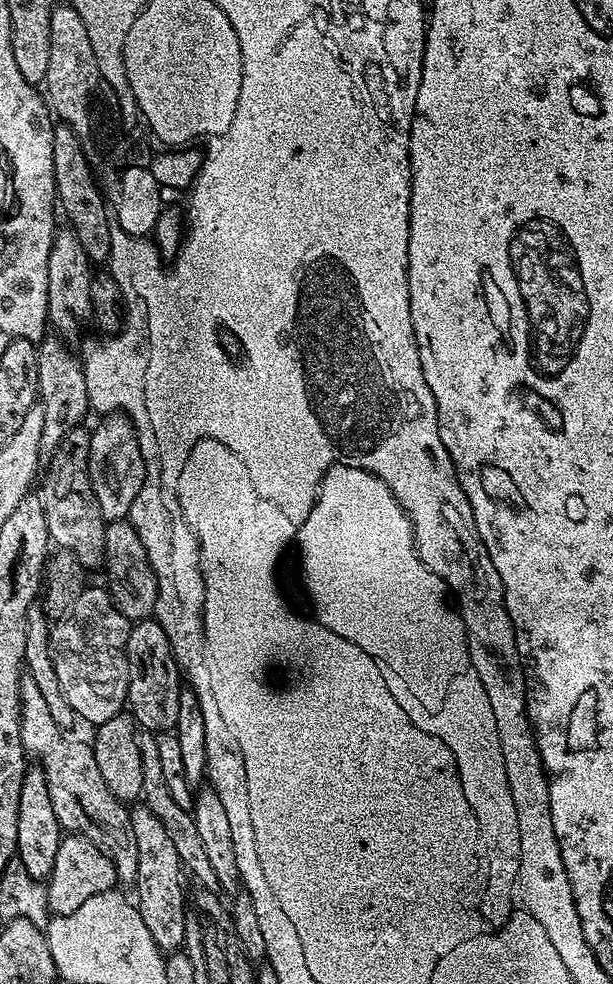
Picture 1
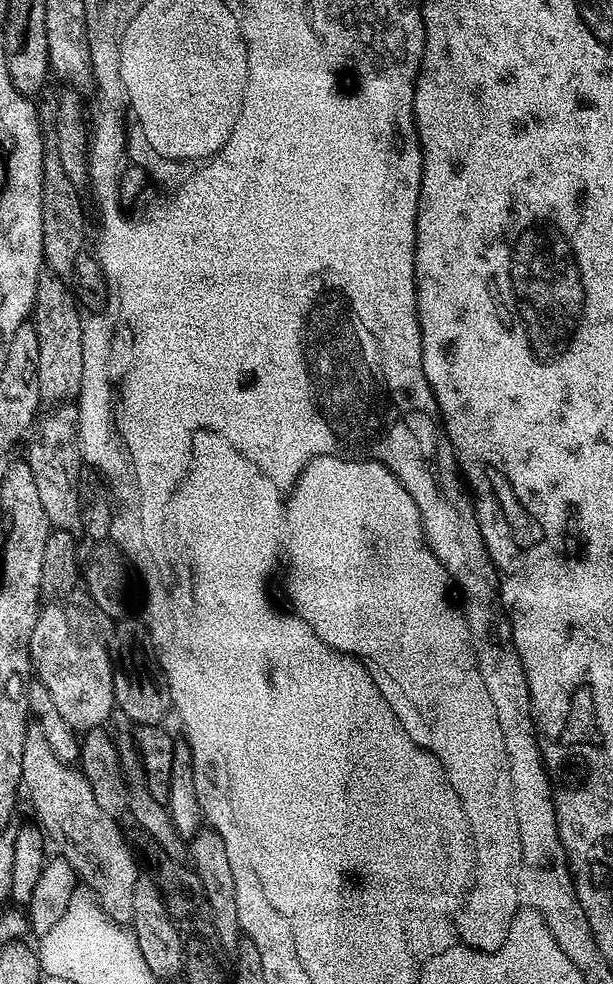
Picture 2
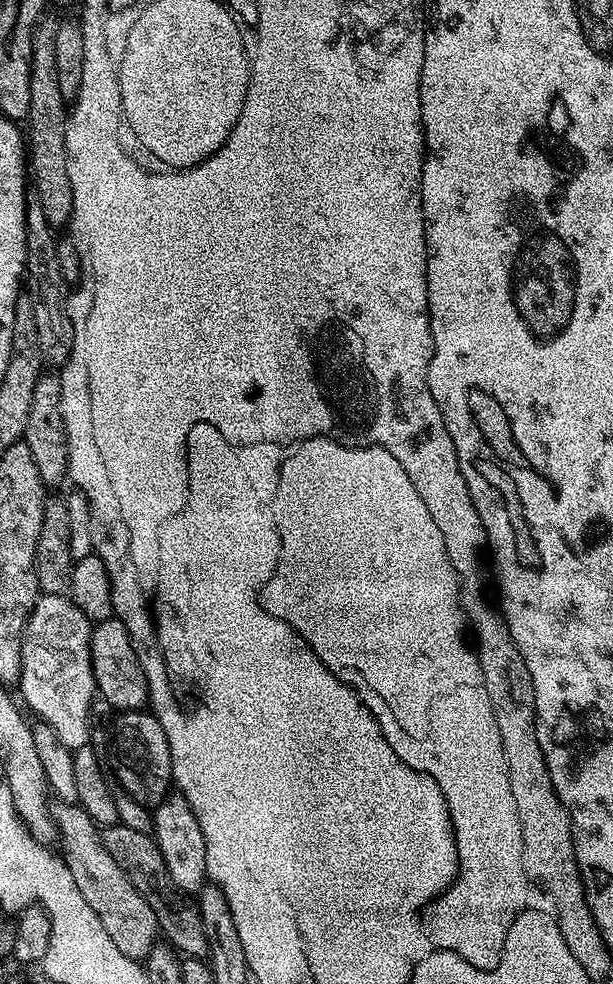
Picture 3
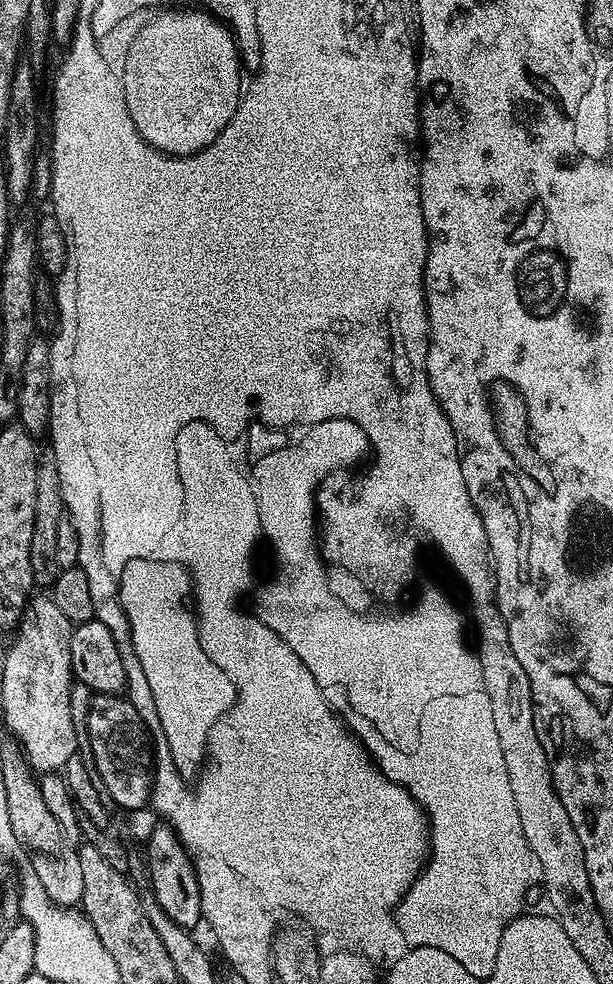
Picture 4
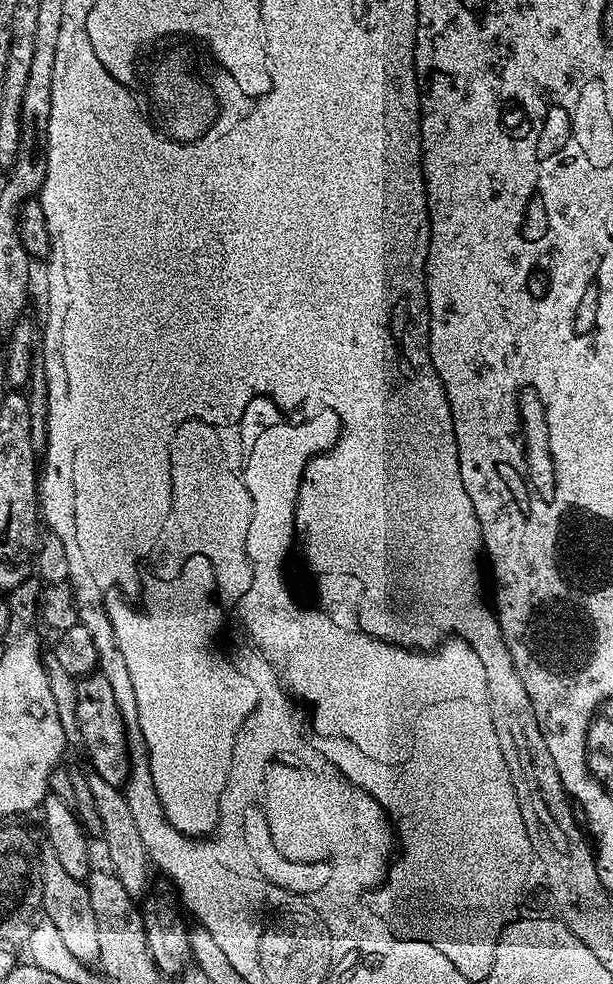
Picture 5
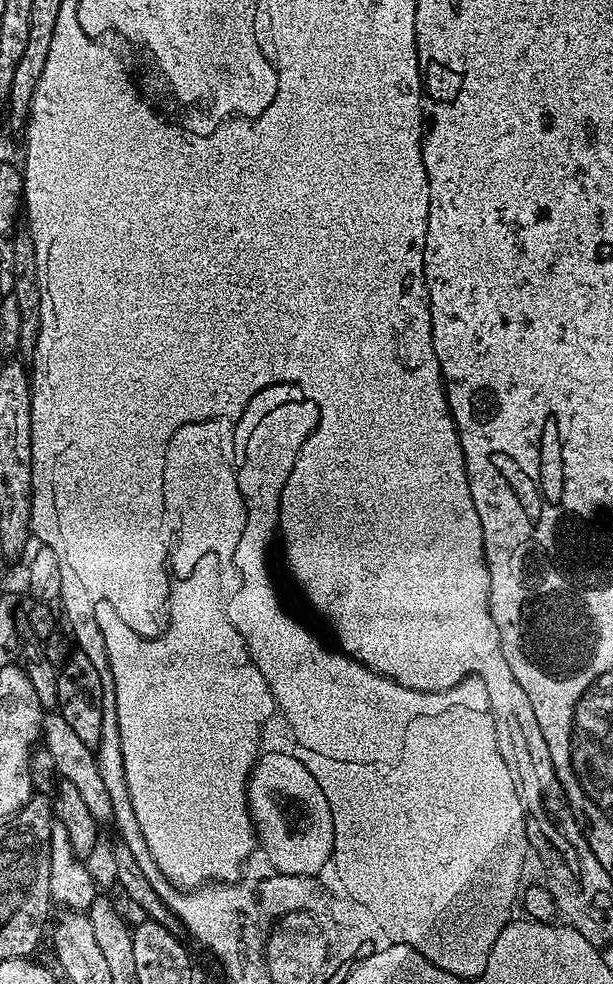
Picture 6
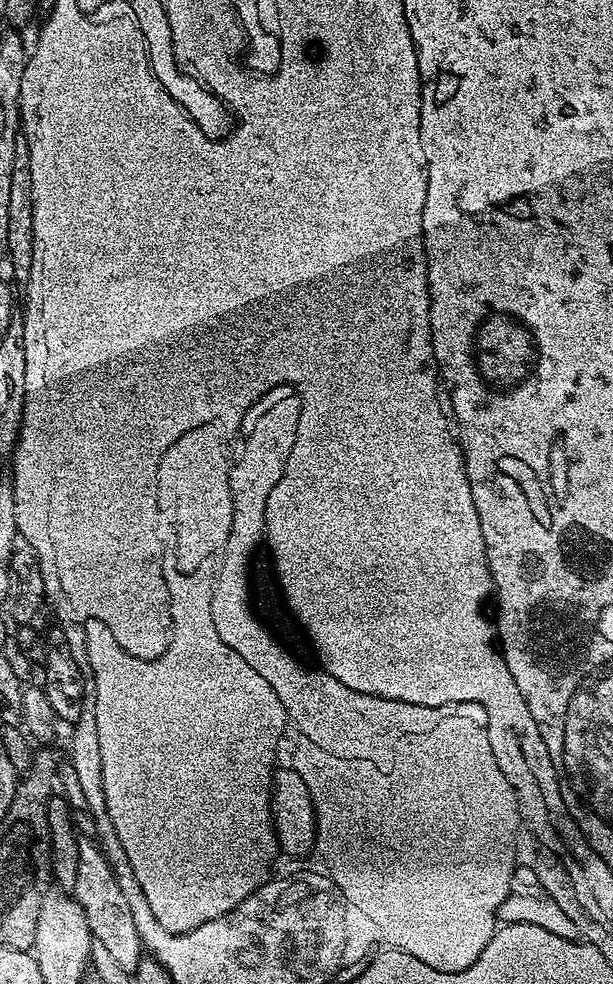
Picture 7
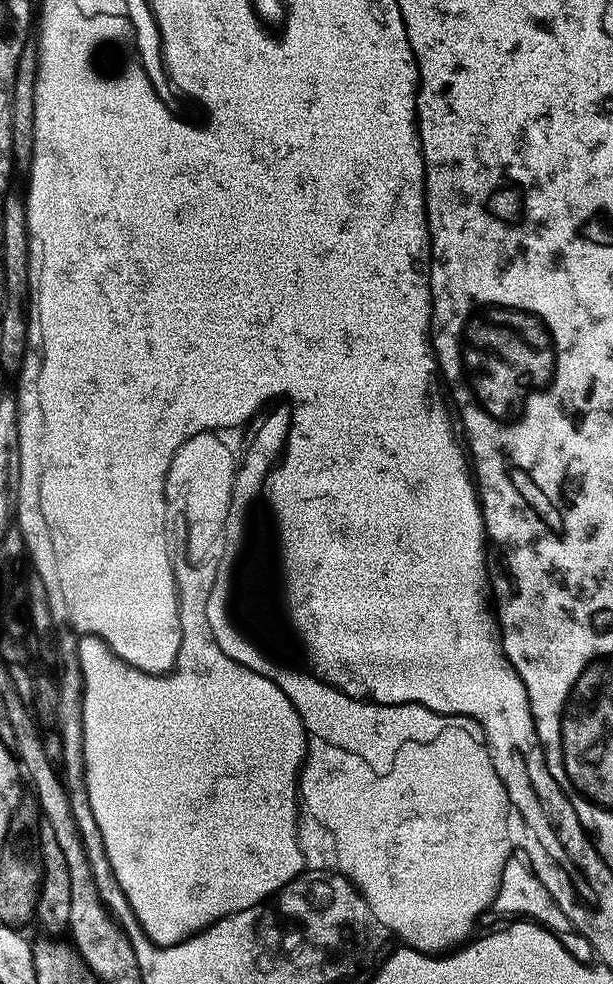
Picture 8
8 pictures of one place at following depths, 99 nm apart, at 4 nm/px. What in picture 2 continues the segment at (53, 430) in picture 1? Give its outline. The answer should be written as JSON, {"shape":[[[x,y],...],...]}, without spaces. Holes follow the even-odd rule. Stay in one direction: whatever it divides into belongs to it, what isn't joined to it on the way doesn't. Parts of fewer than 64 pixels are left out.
{"shape":[[[51,274],[41,275],[36,291],[36,305],[31,319],[38,334],[38,382],[45,402],[72,401],[79,395],[82,382],[82,316],[76,313],[78,304],[67,296],[63,279]]]}

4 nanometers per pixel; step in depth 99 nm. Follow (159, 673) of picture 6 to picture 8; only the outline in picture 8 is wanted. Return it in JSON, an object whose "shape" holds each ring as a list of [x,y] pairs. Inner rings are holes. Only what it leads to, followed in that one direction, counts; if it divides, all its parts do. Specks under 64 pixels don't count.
{"shape":[[[204,582],[179,584],[180,616],[184,616],[184,628],[196,630],[196,638],[200,640],[200,664],[184,660],[184,652],[188,658],[188,640],[183,640],[183,648],[178,649],[175,667],[159,675],[143,672],[133,664],[127,665],[115,650],[95,638],[84,640],[80,645],[88,685],[88,708],[84,708],[82,717],[84,793],[88,796],[94,820],[100,820],[100,828],[104,828],[104,840],[108,840],[108,856],[112,856],[112,868],[116,868],[120,884],[124,884],[128,896],[132,896],[132,904],[136,904],[136,912],[140,912],[140,920],[144,920],[144,928],[152,932],[154,942],[163,944],[181,937],[195,936],[214,922],[230,914],[238,914],[238,910],[250,910],[250,906],[261,904],[268,897],[279,894],[284,889],[284,880],[288,880],[288,876],[292,876],[300,864],[296,840],[292,840],[292,772],[296,772],[296,760],[300,760],[300,752],[304,752],[304,732],[300,732],[298,710],[294,710],[290,698],[278,690],[273,680],[250,671],[226,655],[216,642],[210,642],[210,633],[214,630],[208,622],[210,604],[205,599],[208,588]],[[208,678],[214,680],[214,686],[202,686],[202,680]]]}

